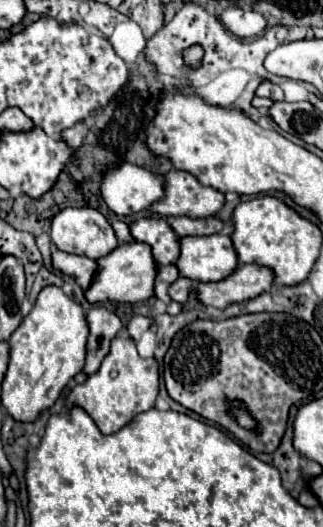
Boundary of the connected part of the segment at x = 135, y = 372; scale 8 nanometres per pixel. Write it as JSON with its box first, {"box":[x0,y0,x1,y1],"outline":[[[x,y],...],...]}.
{"box":[69,336,159,434],"outline":[[[115,336],[111,340],[111,350],[103,358],[101,368],[87,376],[83,384],[77,384],[69,394],[71,406],[81,406],[95,424],[101,424],[103,434],[113,434],[121,430],[139,412],[153,408],[159,392],[159,364],[155,358],[141,358],[137,354],[135,342],[131,338]]]}

